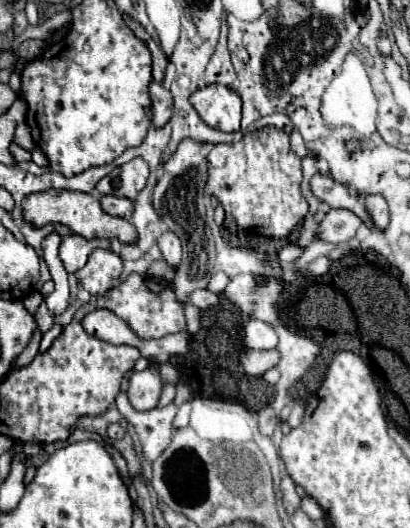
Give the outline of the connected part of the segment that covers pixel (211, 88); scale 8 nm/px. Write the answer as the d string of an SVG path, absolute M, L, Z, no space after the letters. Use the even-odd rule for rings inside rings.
M207 85L191 95L191 105L203 121L221 131L239 131L241 97L225 85Z

